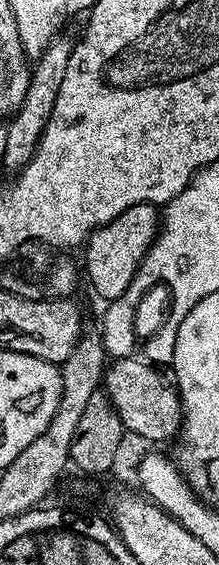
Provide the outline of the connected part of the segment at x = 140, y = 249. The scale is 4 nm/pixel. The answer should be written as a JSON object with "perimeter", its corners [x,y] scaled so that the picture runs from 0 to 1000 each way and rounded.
{"perimeter":[[[621,361],[580,372],[562,372],[562,379],[543,379],[543,386],[525,386],[507,393],[489,393],[489,400],[434,405],[411,414],[397,430],[384,434],[388,444],[388,474],[379,467],[379,481],[406,487],[406,496],[425,501],[425,510],[466,524],[479,535],[543,527],[580,513],[580,506],[598,506],[598,499],[616,492],[616,485],[635,478],[635,471],[653,464],[653,457],[680,446],[680,437],[699,434],[726,409],[726,368],[708,361]]]}

